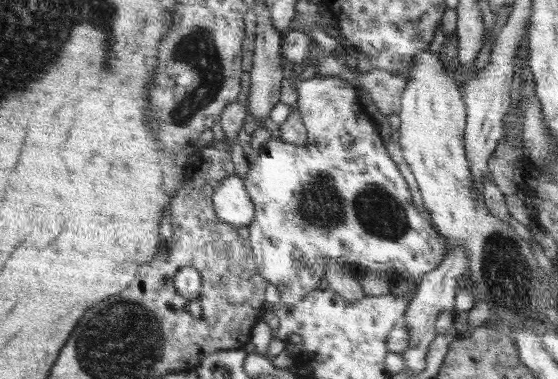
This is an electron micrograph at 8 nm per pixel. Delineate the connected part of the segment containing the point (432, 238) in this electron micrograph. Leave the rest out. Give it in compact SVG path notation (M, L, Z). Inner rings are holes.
M315 76L312 79L300 82L296 87L299 97L297 98L296 105L302 109L303 121L308 134L305 146L287 144L280 138L269 138L258 151L252 152L250 135L246 136L242 134L240 138L241 145L251 157L249 159L247 177L243 179L245 190L254 206L254 219L248 225L250 235L247 242L253 250L259 274L271 284L275 284L279 289L280 308L282 310L292 310L293 306L303 299L308 292L324 286L321 284L321 280L324 278L327 259L336 260L340 265L348 262L363 265L369 271L379 272L383 275L385 272L397 272L405 277L410 276L413 280L421 280L426 272L434 271L444 259L449 246L445 244L445 239L442 238L439 231L431 224L429 216L420 215L419 209L412 203L408 184L399 168L397 168L396 162L386 151L384 140L381 138L374 120L367 113L363 112L357 88L342 78L334 76Z

